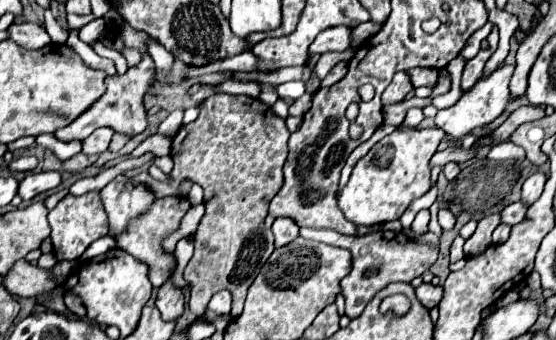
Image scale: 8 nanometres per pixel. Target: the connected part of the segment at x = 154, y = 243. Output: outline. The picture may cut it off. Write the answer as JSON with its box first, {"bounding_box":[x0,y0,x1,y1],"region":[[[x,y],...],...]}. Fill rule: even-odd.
{"bounding_box":[118,195,192,287],"region":[[[180,195],[162,197],[156,201],[156,205],[152,205],[152,209],[148,209],[148,213],[144,213],[144,217],[140,217],[140,221],[132,221],[132,225],[128,225],[128,233],[124,233],[124,237],[120,237],[120,241],[118,241],[118,245],[122,249],[128,249],[128,253],[132,253],[134,257],[140,257],[140,261],[148,261],[148,265],[154,265],[154,269],[152,269],[154,287],[160,287],[176,269],[176,255],[166,253],[162,243],[164,243],[166,235],[172,235],[174,231],[178,231],[180,221],[188,213],[190,207],[192,205],[186,197],[180,197]]]}

